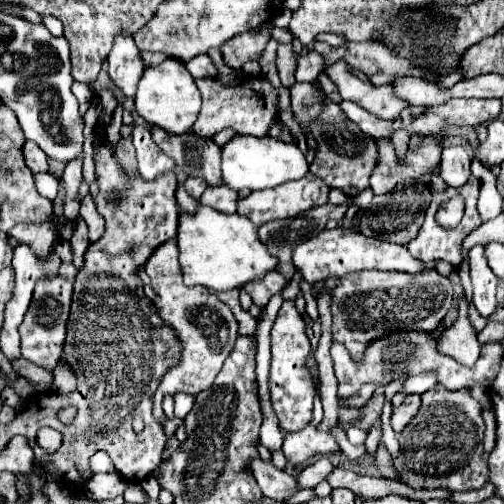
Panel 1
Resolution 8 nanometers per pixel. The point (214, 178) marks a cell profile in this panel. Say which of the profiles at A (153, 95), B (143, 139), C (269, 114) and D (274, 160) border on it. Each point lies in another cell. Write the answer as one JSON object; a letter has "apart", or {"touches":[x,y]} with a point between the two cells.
{"A":{"touches":[169,132]},"B":{"touches":[161,149]},"C":{"touches":[199,135]},"D":{"touches":[220,166]}}

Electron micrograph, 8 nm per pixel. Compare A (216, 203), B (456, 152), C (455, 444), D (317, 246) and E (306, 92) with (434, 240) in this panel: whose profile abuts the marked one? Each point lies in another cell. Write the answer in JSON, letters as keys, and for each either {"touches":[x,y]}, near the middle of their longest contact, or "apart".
{"A":"apart","B":{"touches":[460,185]},"C":"apart","D":{"touches":[413,255]},"E":"apart"}

